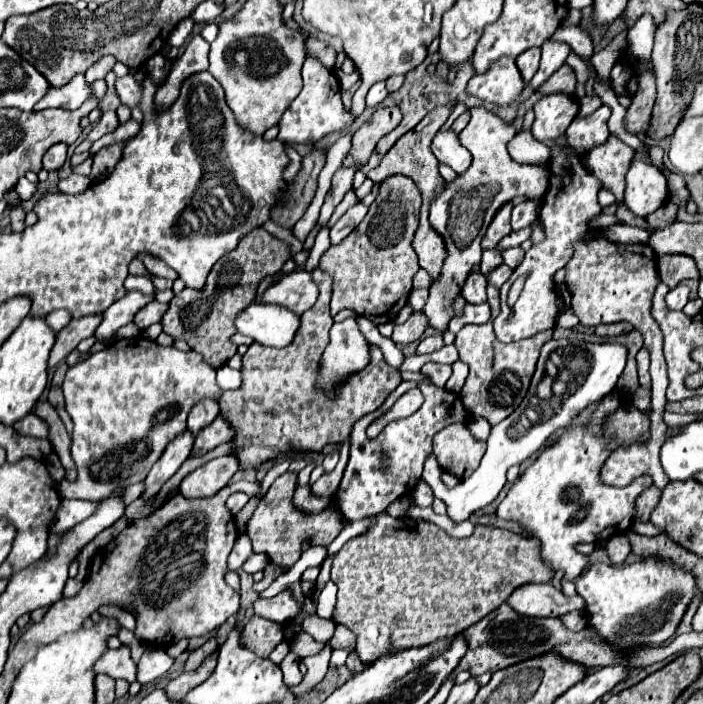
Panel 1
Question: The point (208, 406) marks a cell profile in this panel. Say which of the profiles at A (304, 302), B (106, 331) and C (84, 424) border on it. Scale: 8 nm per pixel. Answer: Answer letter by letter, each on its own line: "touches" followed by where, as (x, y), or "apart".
A: apart
B: apart
C: touches (195, 406)

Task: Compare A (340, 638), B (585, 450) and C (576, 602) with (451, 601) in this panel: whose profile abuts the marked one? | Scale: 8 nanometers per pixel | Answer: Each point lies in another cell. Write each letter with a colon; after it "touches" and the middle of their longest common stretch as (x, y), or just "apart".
A: touches (351, 631)
B: touches (539, 554)
C: touches (526, 583)

